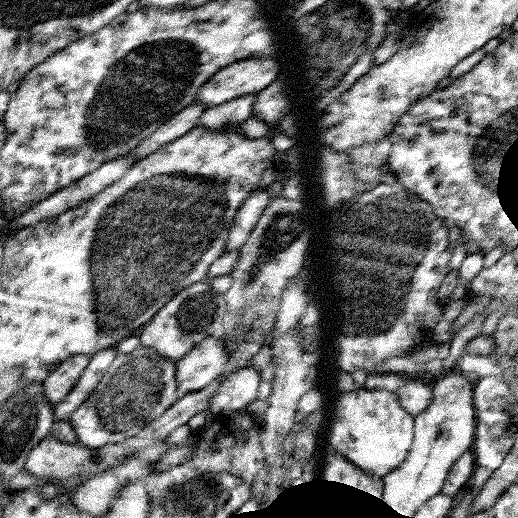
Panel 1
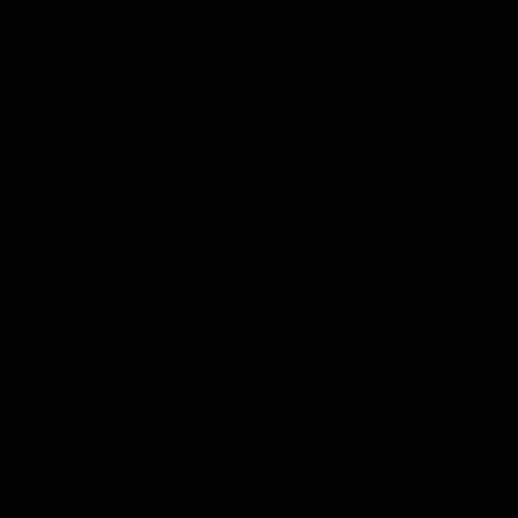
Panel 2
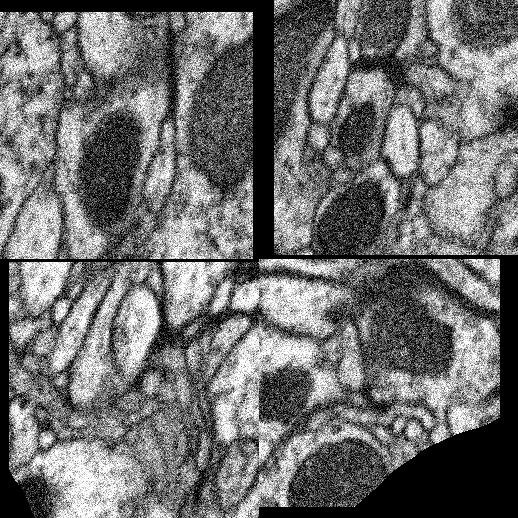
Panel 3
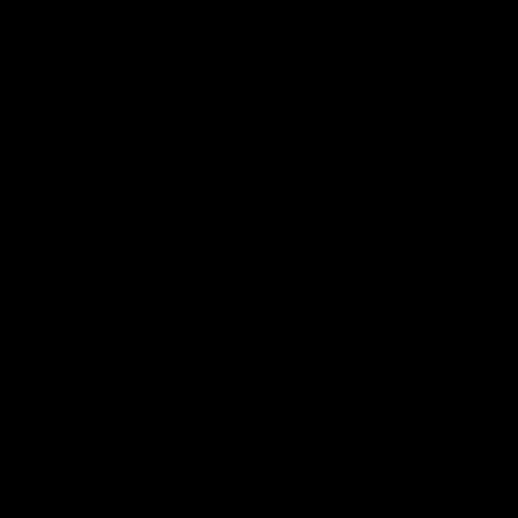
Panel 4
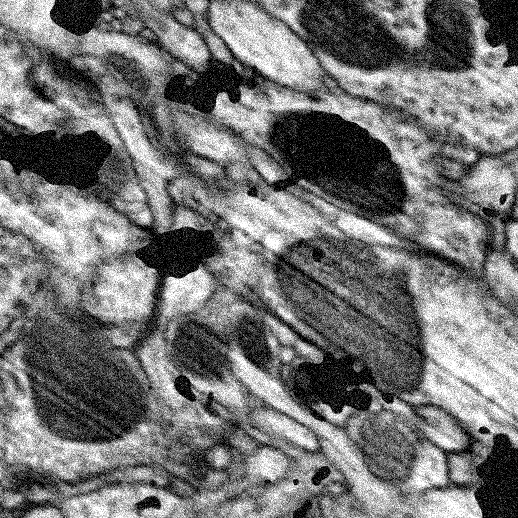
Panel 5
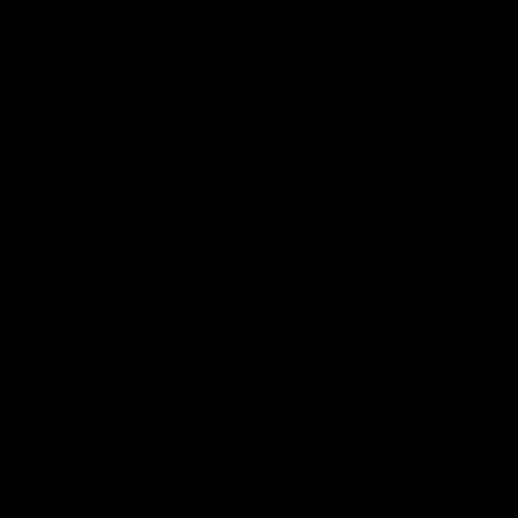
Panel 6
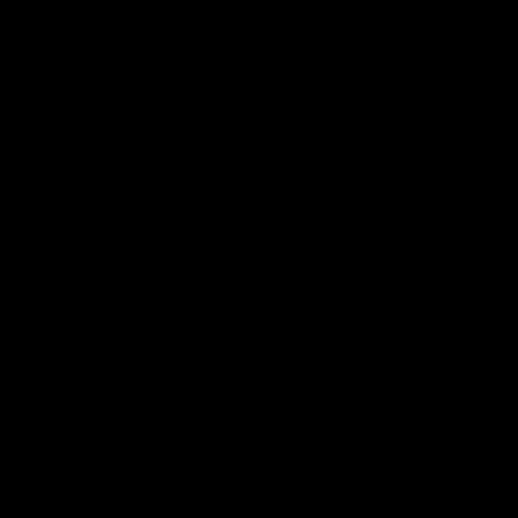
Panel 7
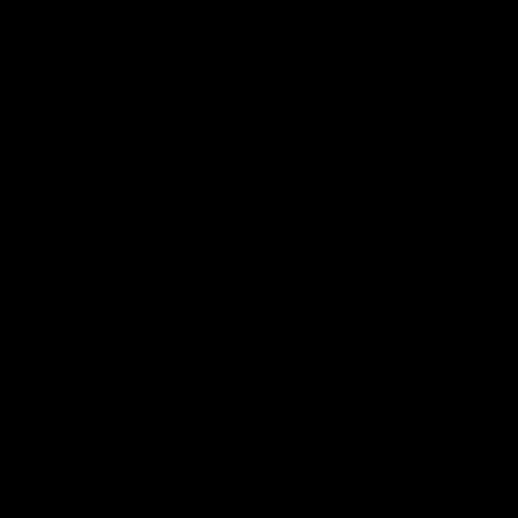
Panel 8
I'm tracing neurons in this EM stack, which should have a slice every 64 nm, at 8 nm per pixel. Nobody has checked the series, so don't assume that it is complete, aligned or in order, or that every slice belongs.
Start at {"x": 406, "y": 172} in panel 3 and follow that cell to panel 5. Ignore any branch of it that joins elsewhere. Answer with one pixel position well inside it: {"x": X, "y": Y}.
{"x": 283, "y": 425}

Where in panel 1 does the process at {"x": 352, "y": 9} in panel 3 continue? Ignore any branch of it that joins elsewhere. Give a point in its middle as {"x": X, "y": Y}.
{"x": 56, "y": 385}

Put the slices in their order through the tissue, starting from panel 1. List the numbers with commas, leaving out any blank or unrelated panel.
1, 5, 3

